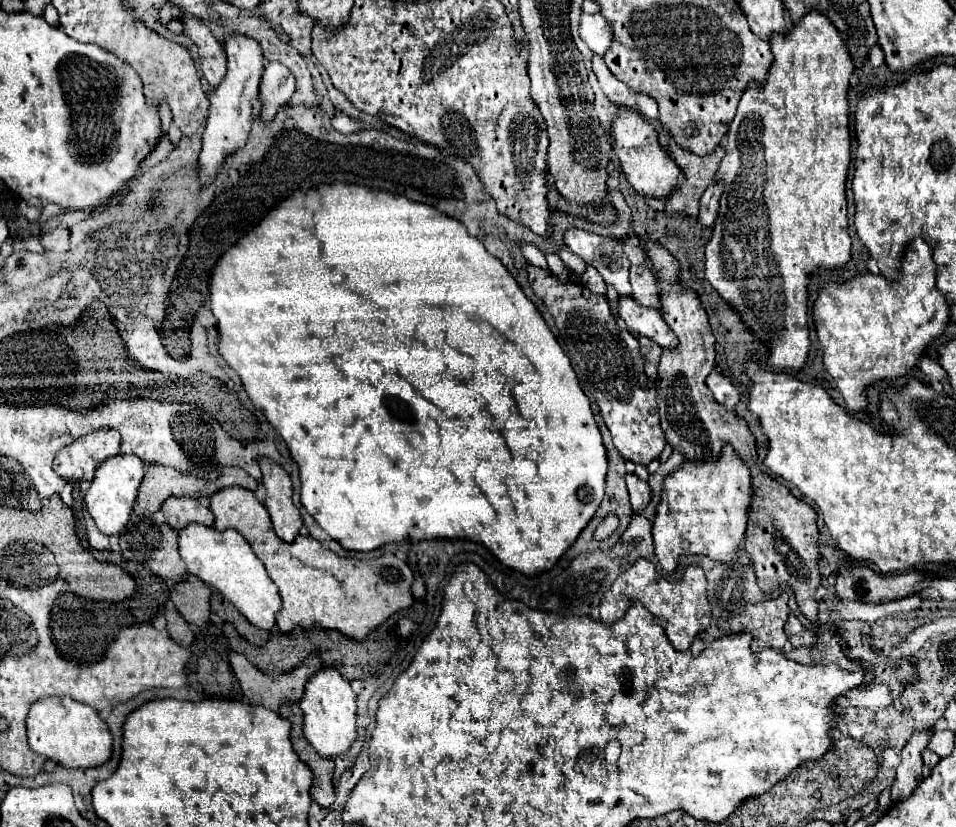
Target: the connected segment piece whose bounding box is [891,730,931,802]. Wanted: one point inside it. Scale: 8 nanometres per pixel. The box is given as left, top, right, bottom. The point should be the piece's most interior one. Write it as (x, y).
(909, 770)

